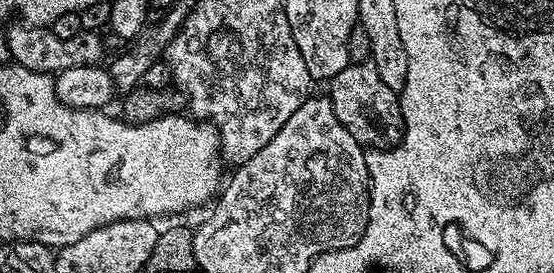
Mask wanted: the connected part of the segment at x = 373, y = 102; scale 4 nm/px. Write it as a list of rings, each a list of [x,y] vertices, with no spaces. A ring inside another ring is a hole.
[[[349,62],[342,73],[330,80],[332,87],[332,103],[330,109],[350,129],[361,147],[385,151],[388,147],[397,147],[404,140],[404,118],[400,108],[400,95],[382,77],[378,77],[378,69],[372,62]]]

